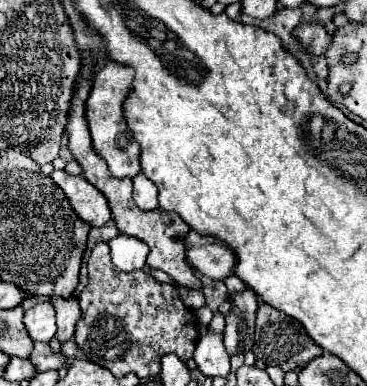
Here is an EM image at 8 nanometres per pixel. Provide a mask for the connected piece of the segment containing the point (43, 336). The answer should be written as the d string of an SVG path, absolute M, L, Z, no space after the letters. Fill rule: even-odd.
M41 302L25 312L25 328L31 336L31 340L37 342L49 342L55 336L55 308L51 302Z

